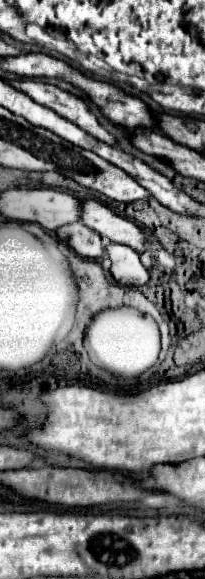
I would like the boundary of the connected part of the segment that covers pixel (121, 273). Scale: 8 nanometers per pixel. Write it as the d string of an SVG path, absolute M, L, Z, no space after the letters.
M107 242L105 244L105 252L111 260L111 276L123 284L123 286L143 286L149 280L149 272L147 268L141 264L139 254L125 246L125 244L115 244L115 242Z

